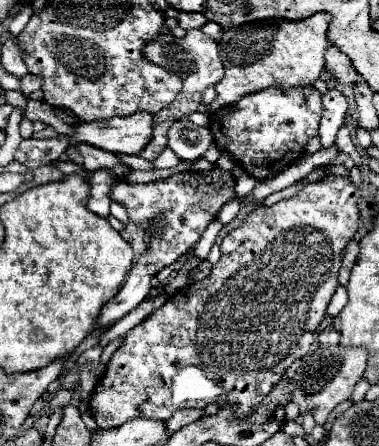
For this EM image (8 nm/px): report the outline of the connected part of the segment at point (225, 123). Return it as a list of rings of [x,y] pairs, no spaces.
[[[314,86],[290,88],[286,92],[268,88],[244,96],[244,100],[224,106],[210,116],[210,130],[220,150],[228,152],[256,180],[276,176],[288,164],[302,156],[302,150],[314,134],[322,116],[320,92]]]

